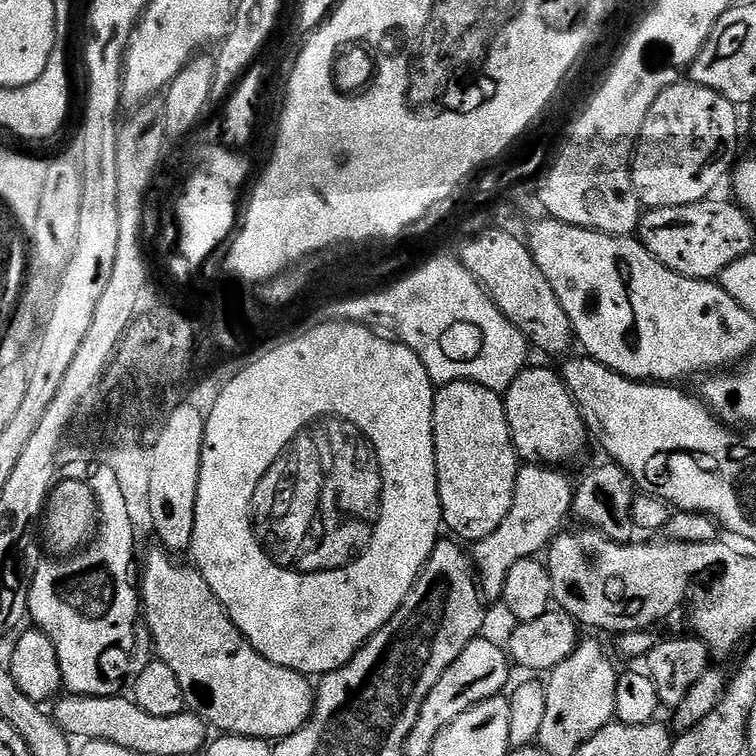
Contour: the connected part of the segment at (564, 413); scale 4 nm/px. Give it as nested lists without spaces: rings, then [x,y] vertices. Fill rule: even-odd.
[[[525,367],[518,374],[515,382],[503,393],[504,409],[510,426],[512,444],[516,447],[516,455],[521,461],[541,466],[565,466],[571,460],[576,460],[584,452],[584,447],[590,441],[590,433],[580,413],[580,408],[574,402],[570,390],[564,385],[564,377],[559,371],[552,368]]]

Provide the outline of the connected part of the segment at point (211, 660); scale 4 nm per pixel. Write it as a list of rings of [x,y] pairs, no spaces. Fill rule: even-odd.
[[[159,550],[160,552],[152,552],[144,560],[144,584],[142,580],[142,620],[148,623],[148,632],[152,635],[152,644],[156,647],[154,653],[155,659],[162,661],[166,666],[170,666],[170,670],[174,670],[174,675],[178,678],[178,686],[182,686],[182,694],[184,695],[184,703],[187,711],[193,712],[200,716],[201,719],[211,726],[217,733],[227,734],[230,736],[253,736],[256,740],[267,740],[269,742],[279,742],[285,736],[294,734],[306,723],[312,719],[312,710],[316,706],[316,694],[314,684],[309,677],[302,675],[300,672],[290,670],[286,666],[278,666],[274,662],[270,662],[262,654],[258,654],[254,650],[254,646],[248,641],[244,635],[238,630],[238,626],[234,626],[234,622],[228,616],[228,611],[222,606],[222,602],[218,602],[218,598],[214,594],[214,590],[210,590],[210,586],[206,582],[206,578],[202,578],[202,574],[191,563],[179,564],[177,557],[167,550]]]

